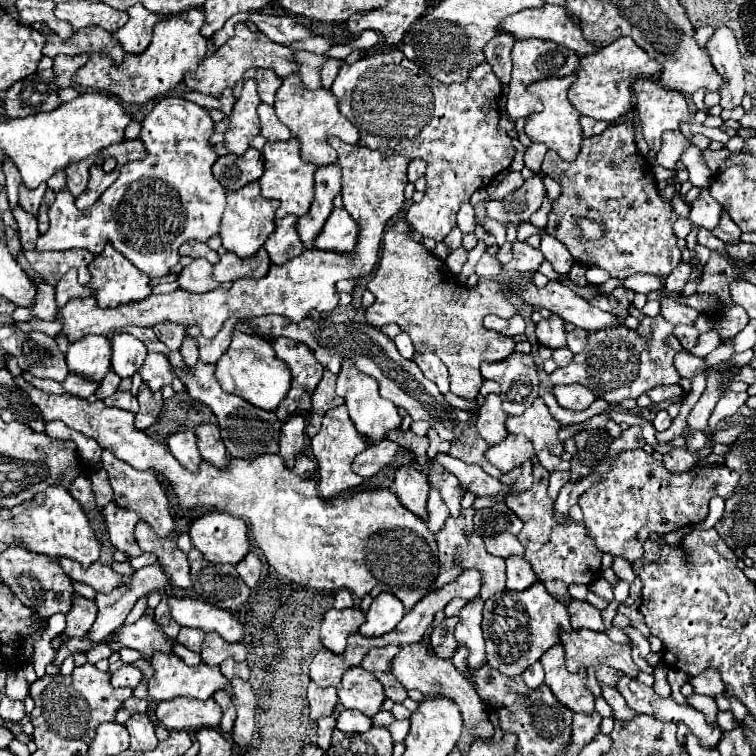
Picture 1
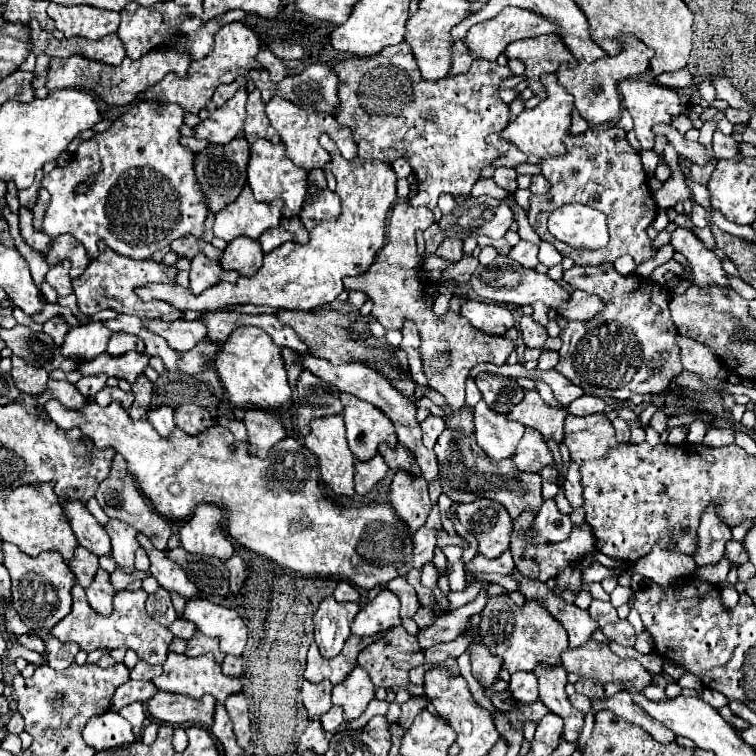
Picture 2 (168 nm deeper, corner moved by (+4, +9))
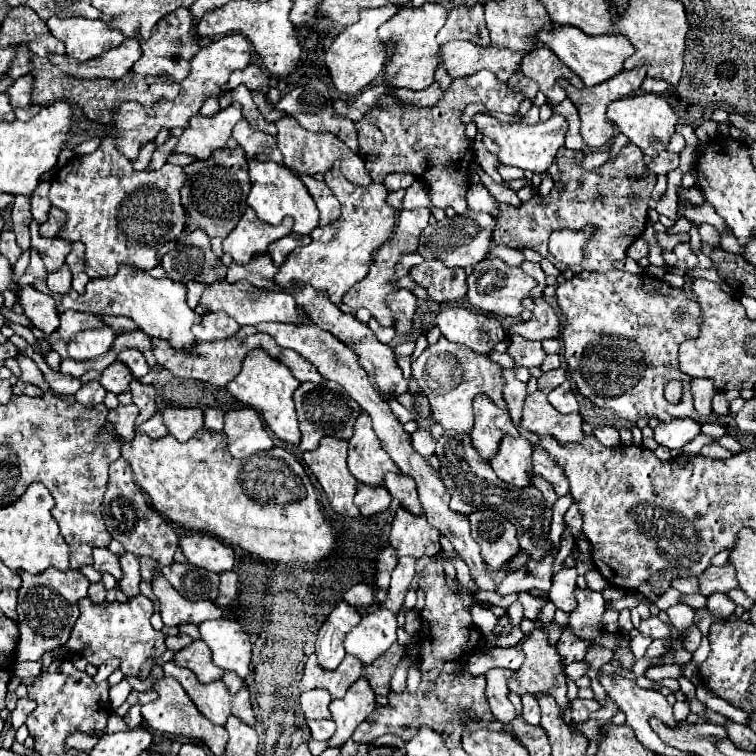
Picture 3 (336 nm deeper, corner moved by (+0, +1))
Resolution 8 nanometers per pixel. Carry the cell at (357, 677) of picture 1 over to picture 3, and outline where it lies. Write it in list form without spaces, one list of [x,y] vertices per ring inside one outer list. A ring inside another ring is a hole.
[[[365,677],[357,679],[345,693],[343,699],[333,699],[331,717],[337,723],[335,735],[329,739],[329,745],[343,745],[355,731],[355,727],[365,721],[375,709],[375,693]]]

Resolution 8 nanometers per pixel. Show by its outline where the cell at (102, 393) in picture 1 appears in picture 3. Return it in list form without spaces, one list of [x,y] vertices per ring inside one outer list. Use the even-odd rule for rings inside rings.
[[[89,381],[89,383],[81,385],[81,389],[75,393],[75,399],[77,399],[77,403],[81,403],[85,407],[93,407],[93,405],[103,403],[105,395],[107,395],[107,391],[99,381]]]

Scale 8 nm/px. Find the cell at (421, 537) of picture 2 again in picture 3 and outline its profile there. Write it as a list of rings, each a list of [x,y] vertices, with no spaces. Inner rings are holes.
[[[399,557],[399,563],[397,563],[393,577],[391,577],[389,597],[385,599],[385,603],[381,603],[381,607],[387,607],[393,613],[399,613],[399,609],[405,601],[405,595],[409,591],[409,585],[415,577],[415,563],[417,563],[415,557]]]

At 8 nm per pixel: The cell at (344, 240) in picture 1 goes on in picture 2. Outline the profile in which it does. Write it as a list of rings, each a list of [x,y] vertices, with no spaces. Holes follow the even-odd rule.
[[[313,185],[313,191],[309,191],[309,195],[311,195],[311,201],[303,205],[303,211],[299,215],[307,231],[311,231],[321,219],[339,217],[341,203],[339,203],[339,197],[331,189],[319,189]]]

